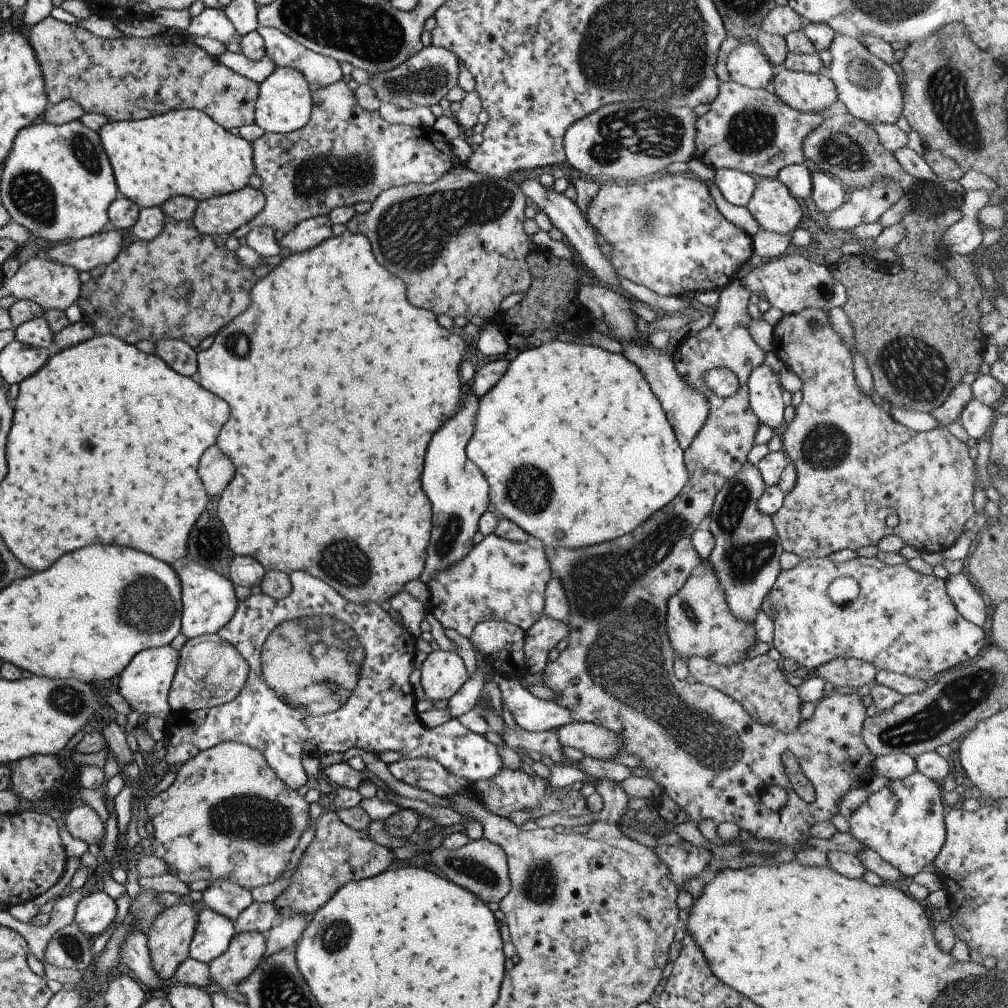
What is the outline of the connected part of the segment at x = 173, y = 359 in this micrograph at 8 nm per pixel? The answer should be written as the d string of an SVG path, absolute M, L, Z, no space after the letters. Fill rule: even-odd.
M167 339L154 344L155 355L162 358L177 374L195 377L196 352L183 341Z

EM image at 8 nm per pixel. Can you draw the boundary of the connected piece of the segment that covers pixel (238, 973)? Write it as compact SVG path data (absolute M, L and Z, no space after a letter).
M259 931L234 932L223 954L208 962L211 984L219 985L223 991L235 986L251 974L268 951Z

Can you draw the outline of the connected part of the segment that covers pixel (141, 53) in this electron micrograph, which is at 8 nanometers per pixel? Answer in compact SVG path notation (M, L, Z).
M49 16L40 20L37 24L29 27L29 30L24 32L35 58L37 59L41 76L43 79L44 91L49 105L57 104L63 99L71 99L77 105L81 106L85 113L102 114L111 121L130 121L133 119L144 119L150 116L162 115L170 110L175 109L197 109L204 112L216 122L219 126L229 130L233 127L240 127L254 122L254 104L256 103L258 84L249 79L231 71L230 69L217 62L217 58L205 53L205 51L193 45L191 39L184 32L176 30L164 30L162 33L152 37L122 37L118 39L103 39L94 36L91 32L75 25L67 24Z

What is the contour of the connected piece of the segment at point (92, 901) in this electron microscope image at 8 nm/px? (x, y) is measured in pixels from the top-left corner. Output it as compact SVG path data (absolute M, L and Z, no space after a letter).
M101 890L83 895L74 906L72 922L90 939L103 932L117 915L115 901Z

